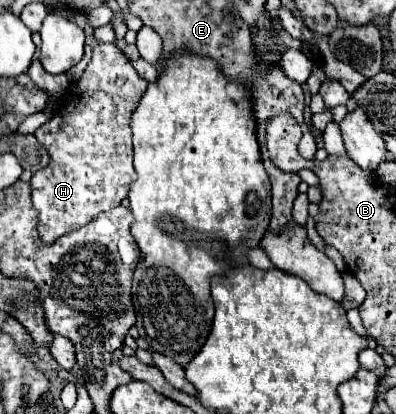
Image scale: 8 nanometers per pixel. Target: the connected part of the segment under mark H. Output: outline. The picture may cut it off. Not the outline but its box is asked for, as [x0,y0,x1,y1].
[29,45,147,243]

